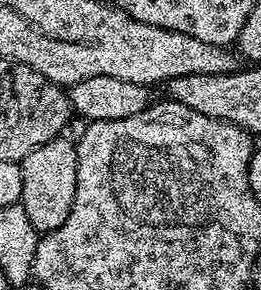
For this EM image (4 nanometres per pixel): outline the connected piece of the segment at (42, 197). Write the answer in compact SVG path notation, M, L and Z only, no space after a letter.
M66 136L48 140L48 144L40 144L36 152L28 152L21 162L24 172L24 192L20 205L28 212L28 220L40 232L55 230L68 220L68 212L72 212L72 204L76 196L76 168L78 167L78 148Z

